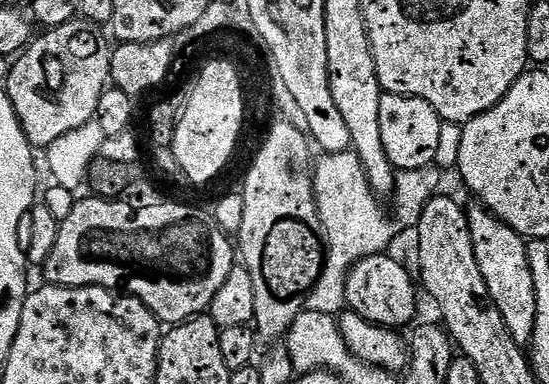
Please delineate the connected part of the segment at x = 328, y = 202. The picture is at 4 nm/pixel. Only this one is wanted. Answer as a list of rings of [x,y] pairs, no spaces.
[[[351,150],[340,154],[326,154],[321,158],[323,160],[319,164],[317,161],[313,165],[312,171],[314,174],[316,204],[320,210],[320,220],[324,222],[324,230],[326,231],[326,264],[322,267],[322,273],[316,282],[316,286],[306,297],[305,309],[337,317],[347,307],[346,283],[350,277],[350,271],[361,260],[369,256],[383,255],[389,249],[386,247],[394,240],[394,224],[386,217],[386,212],[382,209],[383,201],[375,196],[370,185],[371,177],[368,175],[357,152]]]

